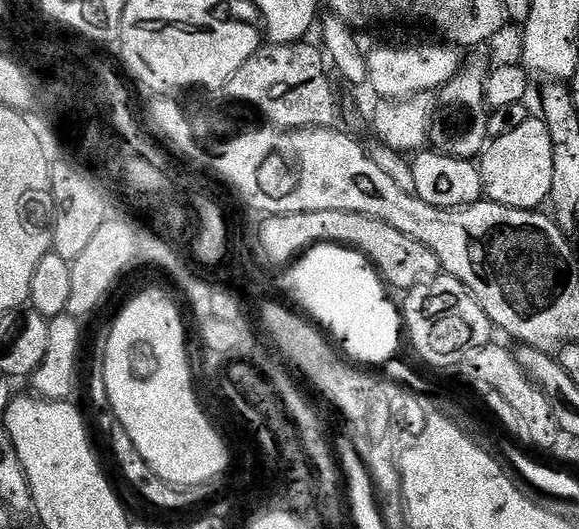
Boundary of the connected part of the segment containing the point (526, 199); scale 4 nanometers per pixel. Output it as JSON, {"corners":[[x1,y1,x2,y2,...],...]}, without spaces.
{"corners":[[530,119,515,131,502,137,494,137,486,144,480,158,481,188,488,200,506,205,512,209,540,210,549,200,551,191,551,171,555,167,555,159,551,155,551,134,547,132,544,120]]}

